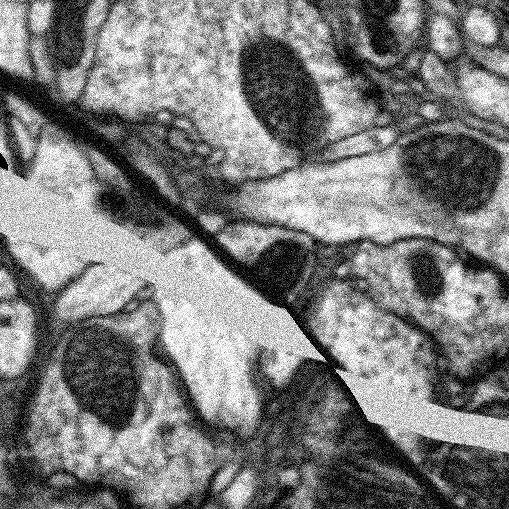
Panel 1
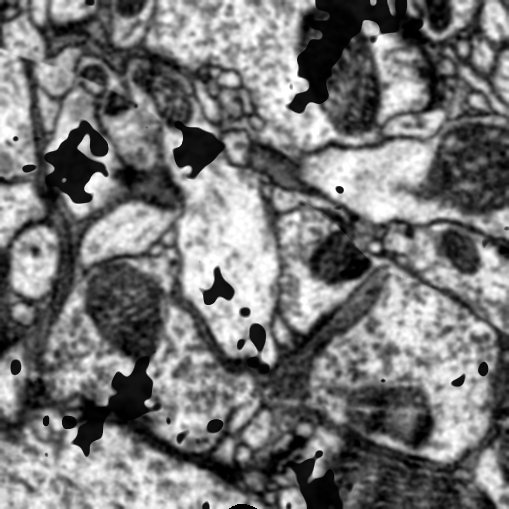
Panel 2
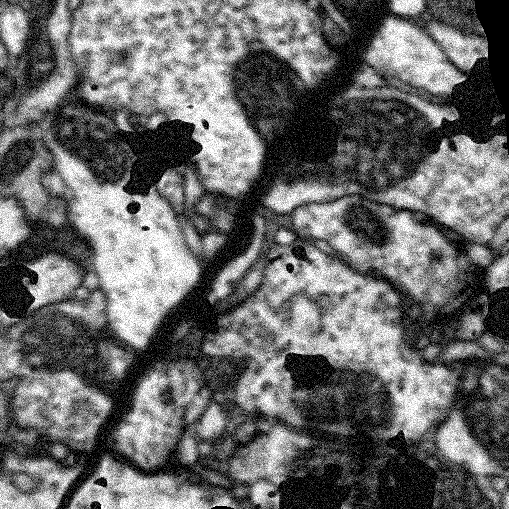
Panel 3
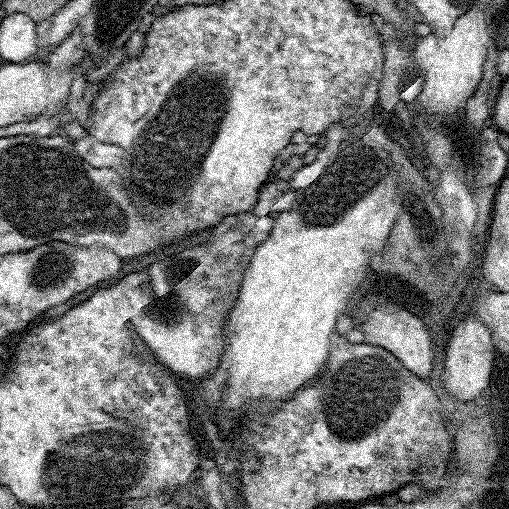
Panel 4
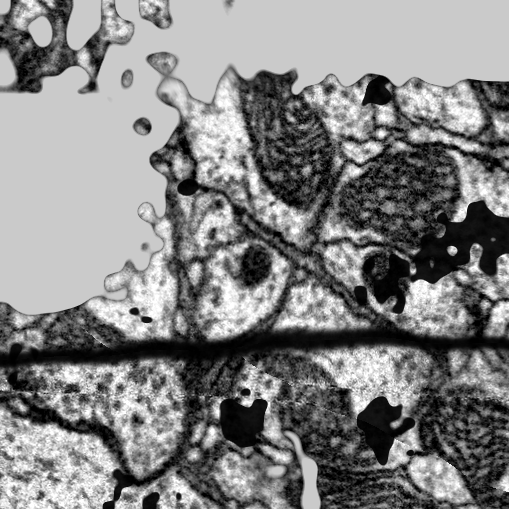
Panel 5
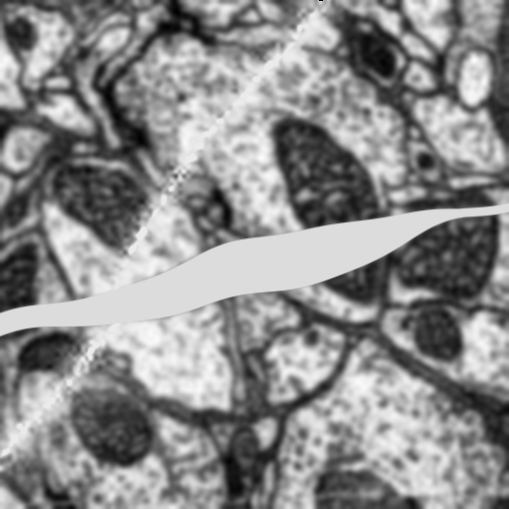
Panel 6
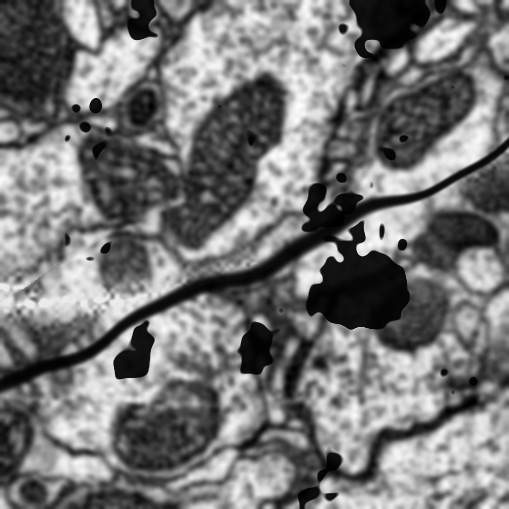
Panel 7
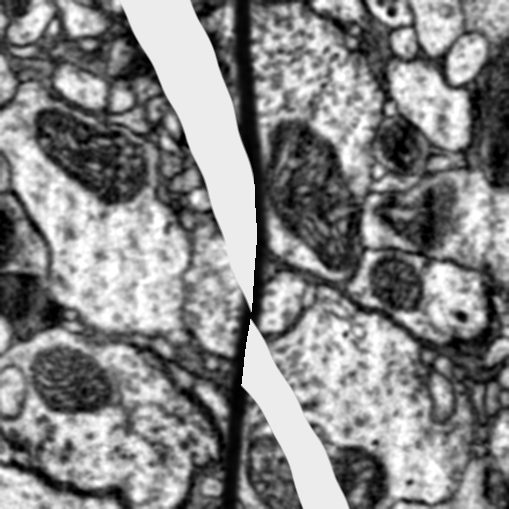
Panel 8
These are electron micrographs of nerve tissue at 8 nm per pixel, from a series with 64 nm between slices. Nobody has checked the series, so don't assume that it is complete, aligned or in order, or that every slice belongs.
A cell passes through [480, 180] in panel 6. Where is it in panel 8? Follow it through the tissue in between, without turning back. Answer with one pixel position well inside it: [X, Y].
[438, 163]

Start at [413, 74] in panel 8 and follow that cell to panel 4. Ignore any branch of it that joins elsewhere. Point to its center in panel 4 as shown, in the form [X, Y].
[22, 92]

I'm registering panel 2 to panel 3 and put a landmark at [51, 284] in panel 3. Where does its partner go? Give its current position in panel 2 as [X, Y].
[126, 237]

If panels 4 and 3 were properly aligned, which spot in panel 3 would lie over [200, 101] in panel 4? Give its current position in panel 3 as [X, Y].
[267, 88]

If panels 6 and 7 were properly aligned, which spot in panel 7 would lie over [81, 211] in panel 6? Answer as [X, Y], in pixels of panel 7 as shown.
[444, 124]

